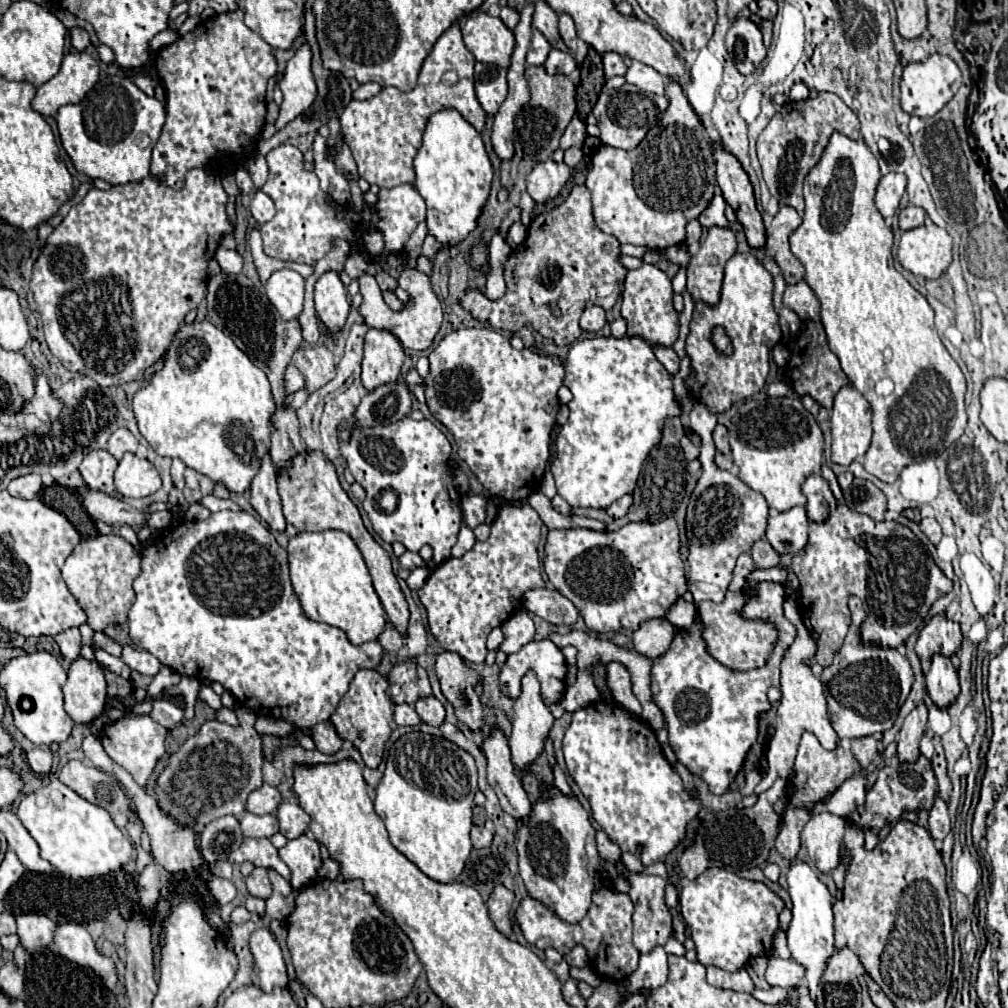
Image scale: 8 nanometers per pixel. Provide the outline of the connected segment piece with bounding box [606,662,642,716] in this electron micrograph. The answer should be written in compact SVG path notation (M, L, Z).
M608 662L606 664L606 686L614 698L614 702L628 710L628 714L642 714L642 706L638 698L632 694L632 684L630 684L630 674L624 664L620 662Z

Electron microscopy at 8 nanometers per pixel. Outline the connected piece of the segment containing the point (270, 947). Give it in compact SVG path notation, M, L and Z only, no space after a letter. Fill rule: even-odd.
M256 928L248 940L250 952L258 966L258 984L264 992L272 992L272 988L288 986L286 966L282 960L280 946L274 936L266 928Z

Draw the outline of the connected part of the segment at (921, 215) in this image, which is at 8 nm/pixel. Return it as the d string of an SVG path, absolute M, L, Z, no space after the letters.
M908 204L902 212L900 212L900 230L912 230L916 226L922 226L926 220L926 212L920 210L914 204Z

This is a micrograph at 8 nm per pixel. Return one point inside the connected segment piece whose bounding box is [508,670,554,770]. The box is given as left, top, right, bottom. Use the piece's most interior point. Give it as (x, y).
(532, 721)

